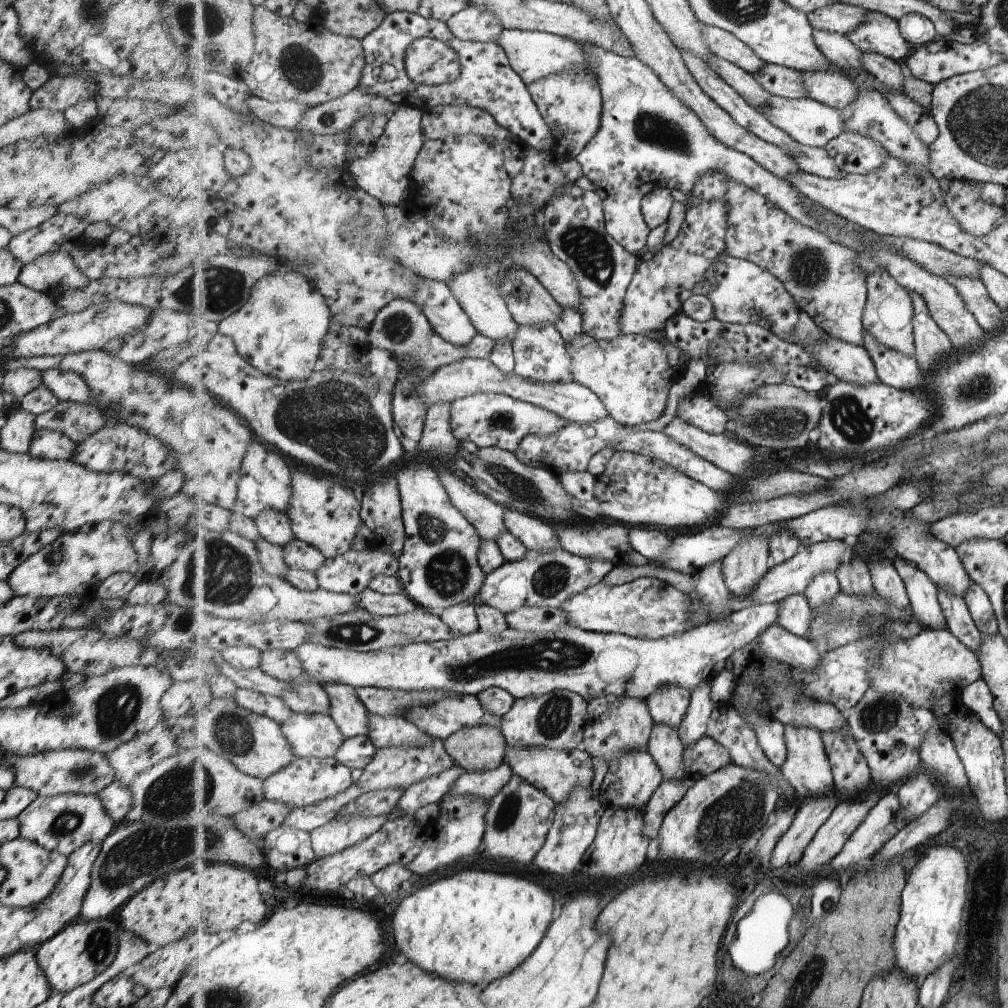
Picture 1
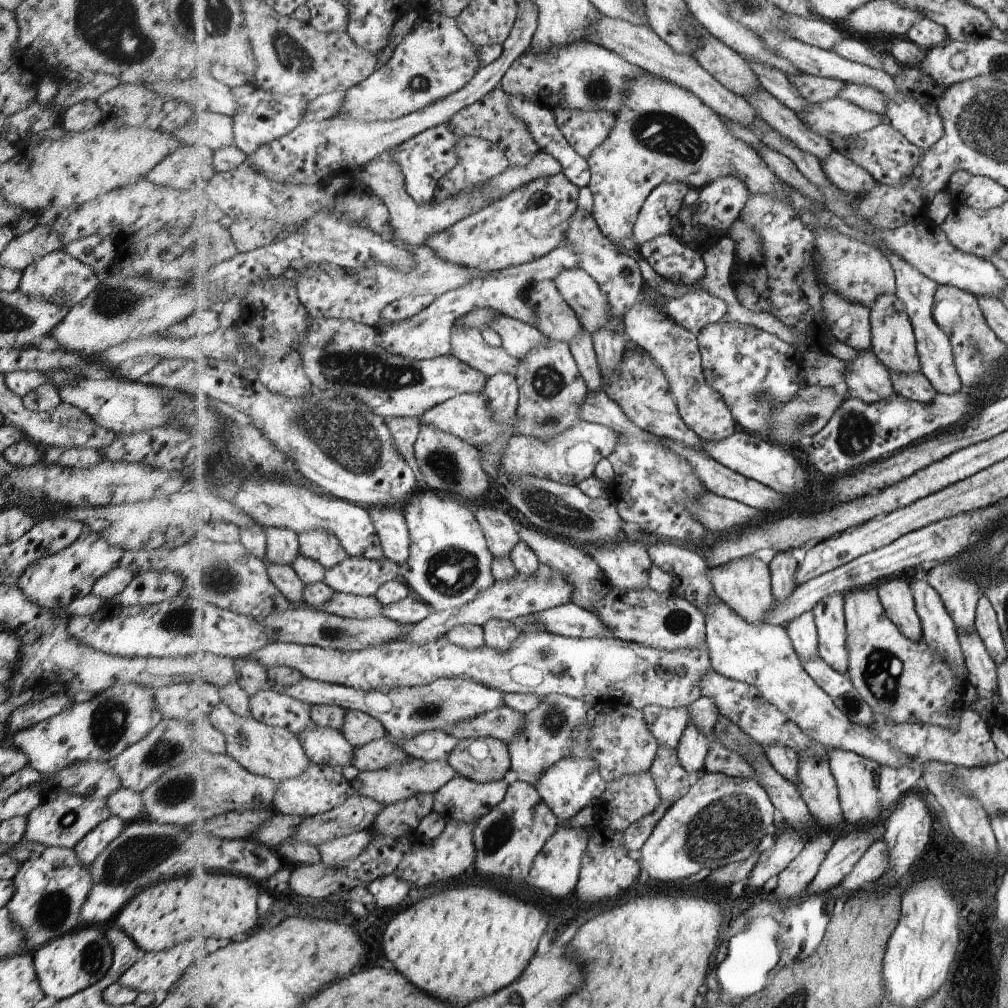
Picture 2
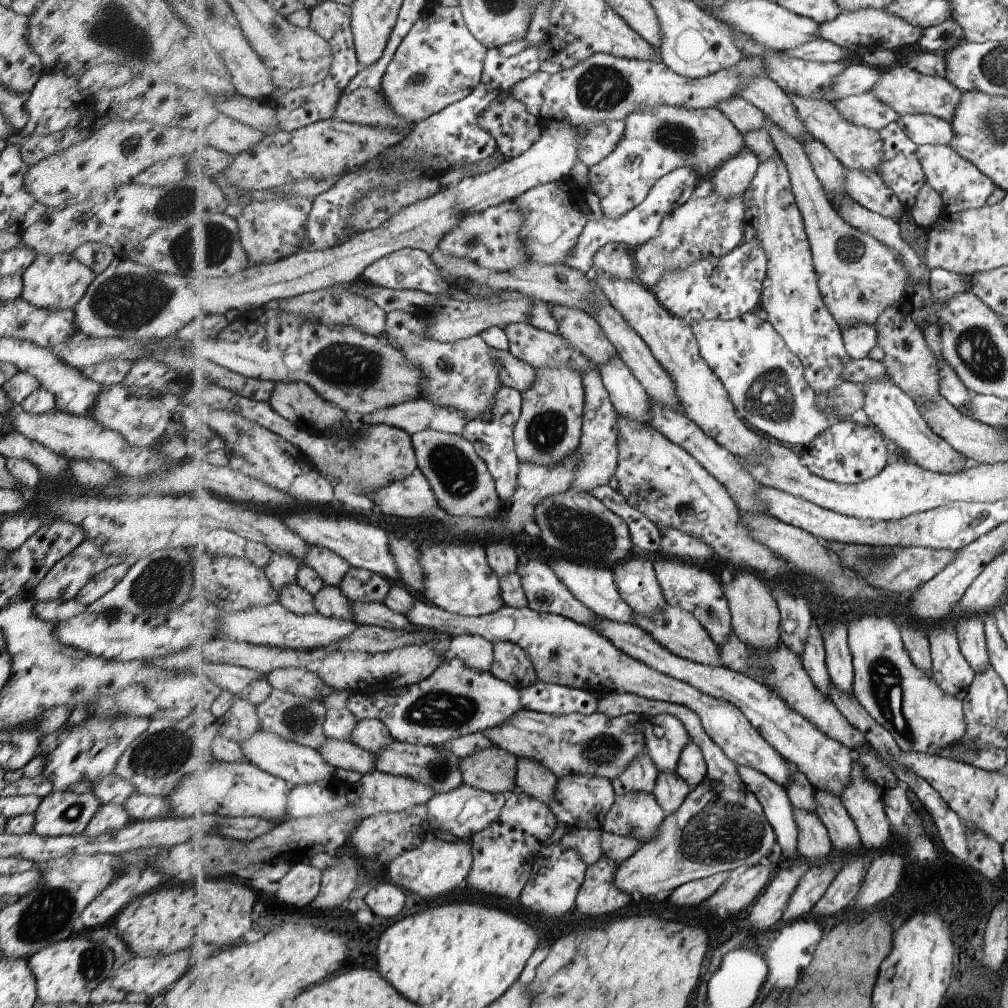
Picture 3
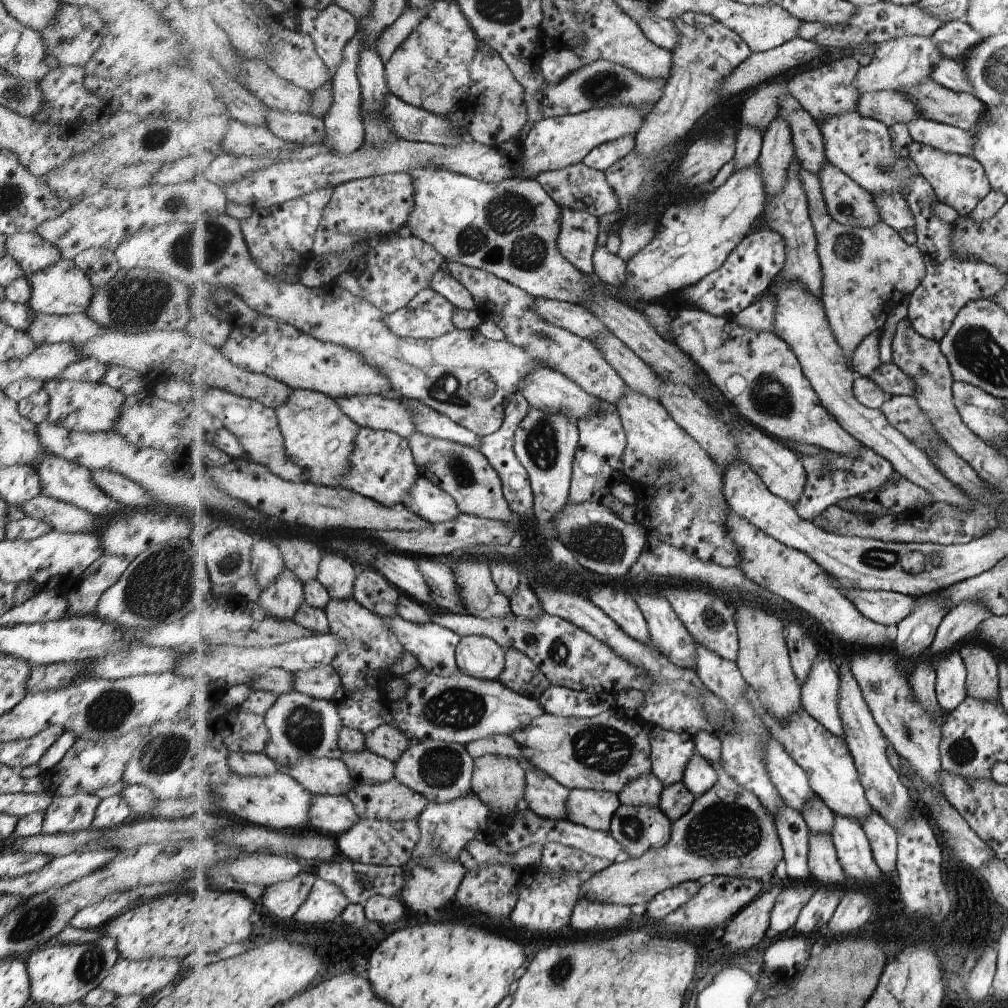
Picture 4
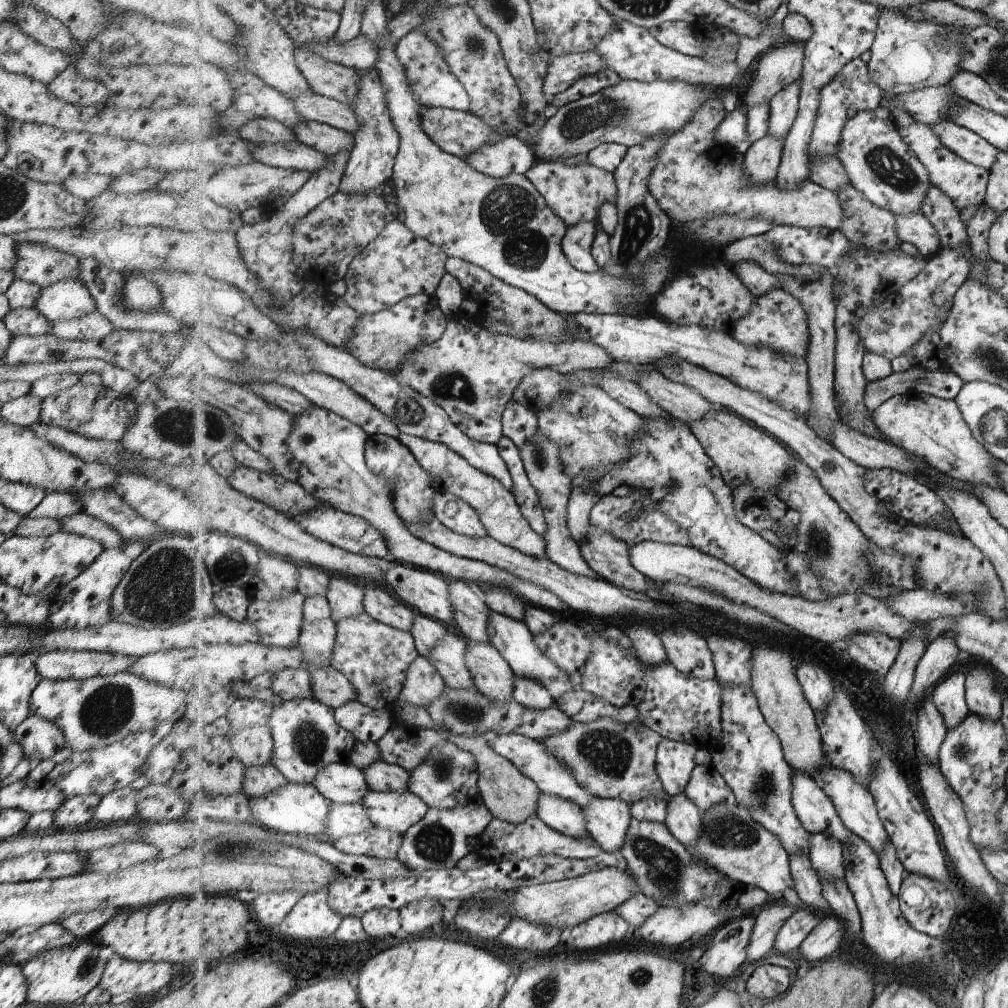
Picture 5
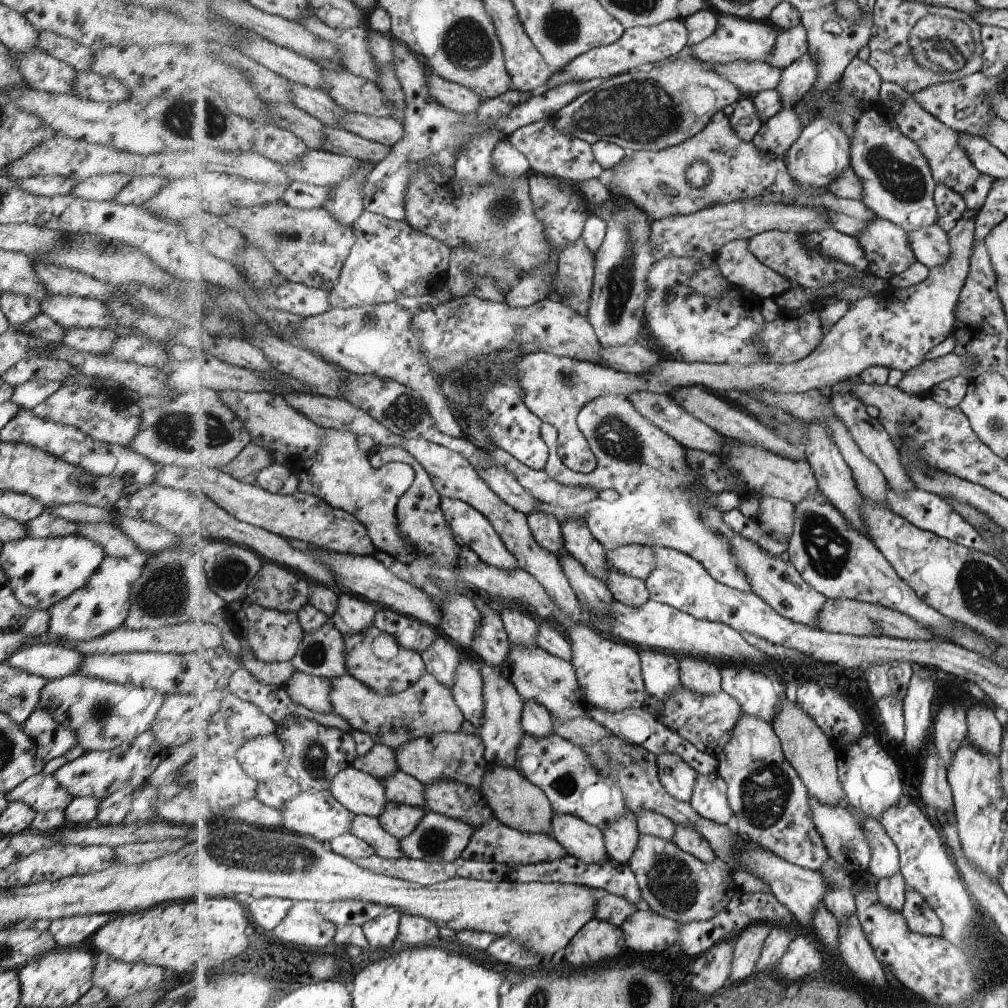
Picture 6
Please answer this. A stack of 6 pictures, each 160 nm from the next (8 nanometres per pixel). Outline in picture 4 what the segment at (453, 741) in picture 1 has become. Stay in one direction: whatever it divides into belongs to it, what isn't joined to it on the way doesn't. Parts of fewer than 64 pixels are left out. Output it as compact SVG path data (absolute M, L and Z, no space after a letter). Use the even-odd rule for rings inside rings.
M485 755L474 759L474 776L472 778L472 792L481 796L498 819L513 816L517 808L525 806L527 773L522 763L517 759L505 758L502 755Z

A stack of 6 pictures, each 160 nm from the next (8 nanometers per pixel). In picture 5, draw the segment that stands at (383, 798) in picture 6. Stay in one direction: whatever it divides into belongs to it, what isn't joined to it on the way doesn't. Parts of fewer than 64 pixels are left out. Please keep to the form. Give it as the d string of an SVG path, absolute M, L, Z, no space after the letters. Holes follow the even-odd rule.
M351 761L333 763L319 771L313 784L333 804L363 804L371 790L366 774Z

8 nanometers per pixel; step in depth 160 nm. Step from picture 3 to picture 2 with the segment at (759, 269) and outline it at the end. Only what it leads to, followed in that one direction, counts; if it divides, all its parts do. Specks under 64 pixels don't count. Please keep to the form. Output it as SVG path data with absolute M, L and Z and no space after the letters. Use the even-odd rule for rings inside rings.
M661 234L653 240L645 240L637 248L638 254L665 281L662 310L672 320L681 323L689 331L697 335L707 324L719 322L729 306L721 297L710 293L702 286L702 278L706 275L706 262L695 248L688 248L672 234Z

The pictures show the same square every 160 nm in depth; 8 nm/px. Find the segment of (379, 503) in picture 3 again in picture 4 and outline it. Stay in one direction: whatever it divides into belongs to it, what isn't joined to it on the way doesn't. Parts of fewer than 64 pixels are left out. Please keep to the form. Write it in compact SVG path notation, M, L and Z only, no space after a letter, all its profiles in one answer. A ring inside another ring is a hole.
M423 476L418 478L418 484L400 506L407 507L428 523L456 521L463 515L458 502L448 492Z

